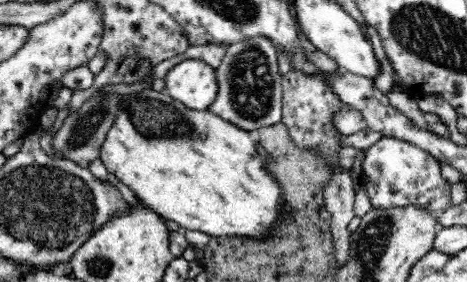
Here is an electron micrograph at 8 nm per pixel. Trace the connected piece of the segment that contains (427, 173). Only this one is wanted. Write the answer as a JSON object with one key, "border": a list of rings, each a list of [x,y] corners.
{"border":[[[384,136],[365,150],[362,167],[363,183],[370,196],[372,208],[420,206],[437,215],[451,206],[449,203],[451,185],[442,179],[440,162],[416,144]]]}

